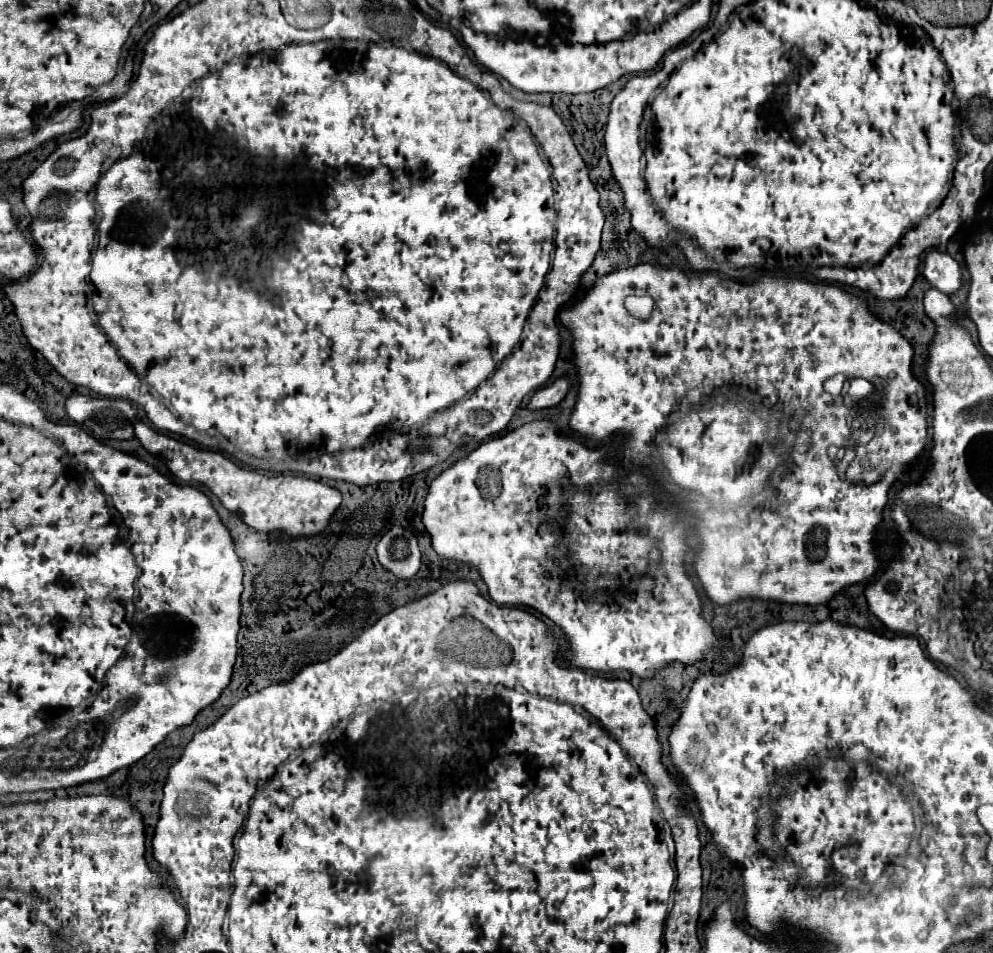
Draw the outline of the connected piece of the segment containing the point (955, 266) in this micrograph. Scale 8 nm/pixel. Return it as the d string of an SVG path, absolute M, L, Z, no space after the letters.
M929 252L925 256L925 268L923 276L941 292L953 294L961 288L963 284L963 274L959 270L959 262L953 260L947 252Z

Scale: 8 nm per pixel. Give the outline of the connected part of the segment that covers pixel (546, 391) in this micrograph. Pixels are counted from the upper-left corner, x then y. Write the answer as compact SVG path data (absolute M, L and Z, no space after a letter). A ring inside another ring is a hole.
M561 376L557 378L555 382L543 386L541 390L537 390L531 400L529 400L529 408L531 410L539 410L539 408L549 408L549 406L555 406L559 404L565 394L569 392L569 386L571 386L571 380L567 376Z

